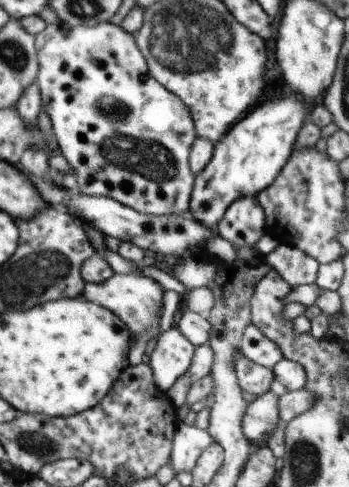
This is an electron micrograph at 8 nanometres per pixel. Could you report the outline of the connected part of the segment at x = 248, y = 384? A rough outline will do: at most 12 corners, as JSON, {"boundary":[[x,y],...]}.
{"boundary":[[238,354],[235,376],[242,391],[260,397],[270,391],[272,370]]}

